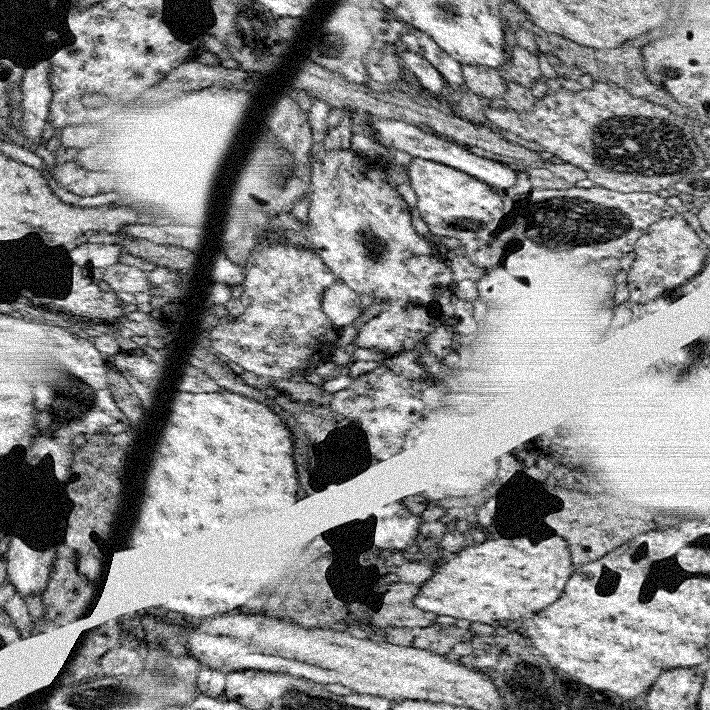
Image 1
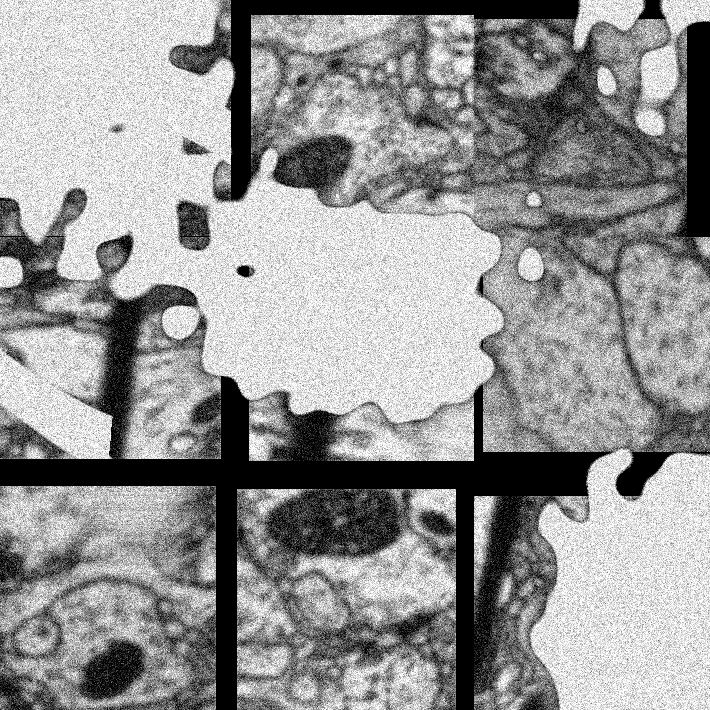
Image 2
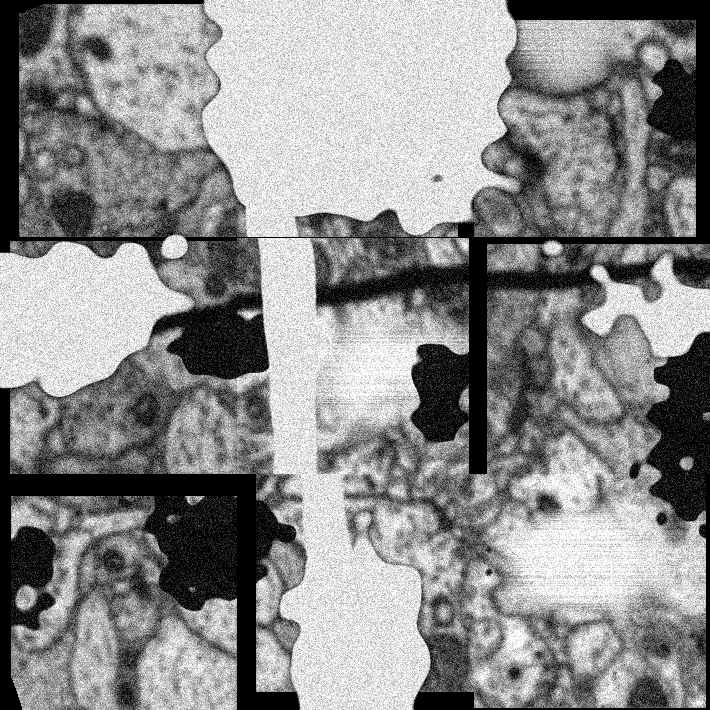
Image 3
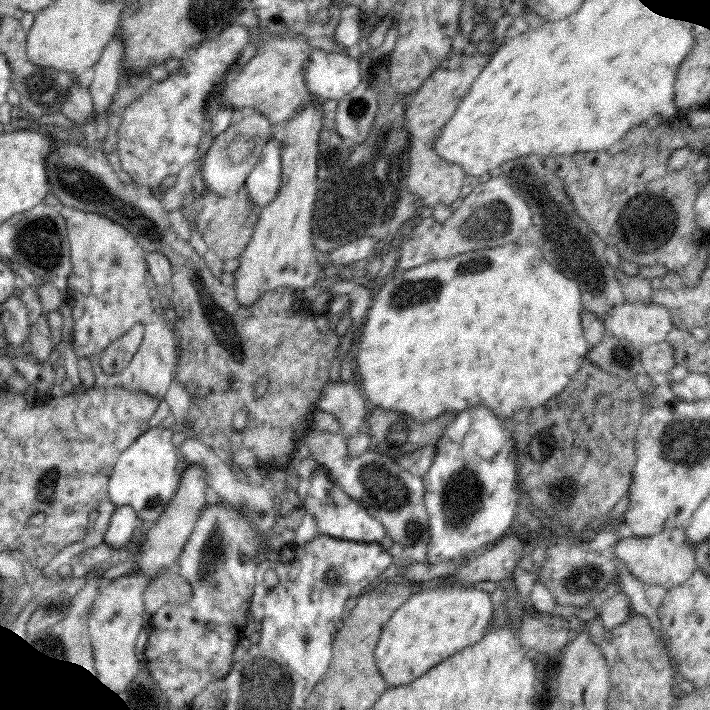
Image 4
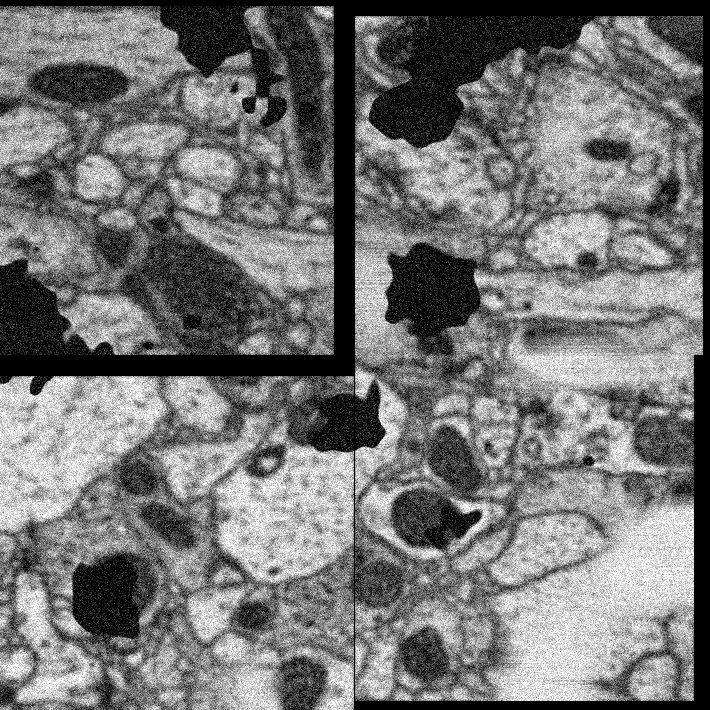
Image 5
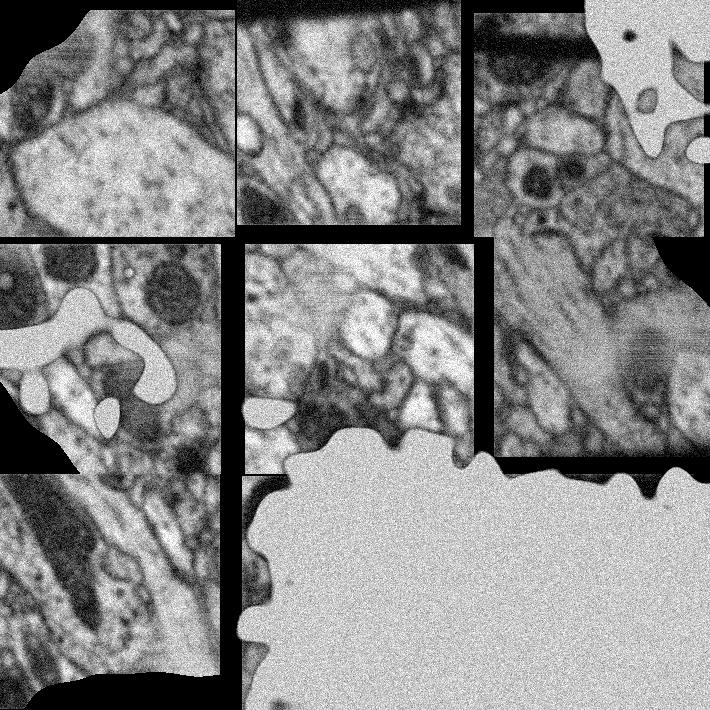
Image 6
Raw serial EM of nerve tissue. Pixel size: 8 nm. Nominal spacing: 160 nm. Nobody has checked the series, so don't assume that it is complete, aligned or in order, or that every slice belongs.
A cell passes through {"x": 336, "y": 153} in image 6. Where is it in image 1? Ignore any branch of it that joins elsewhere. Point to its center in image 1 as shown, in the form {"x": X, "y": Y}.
{"x": 449, "y": 202}

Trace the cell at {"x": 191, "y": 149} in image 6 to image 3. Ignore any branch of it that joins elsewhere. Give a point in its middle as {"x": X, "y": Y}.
{"x": 185, "y": 62}

